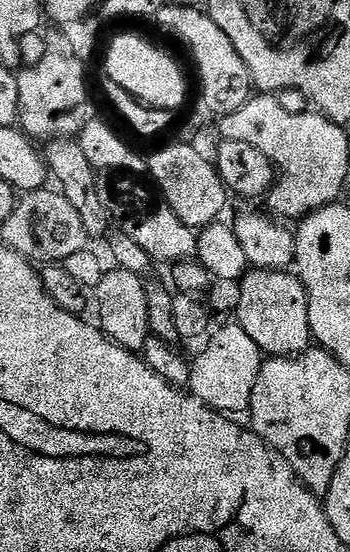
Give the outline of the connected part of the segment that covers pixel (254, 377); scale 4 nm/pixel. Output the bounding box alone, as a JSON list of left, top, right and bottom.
[186,323,265,414]

